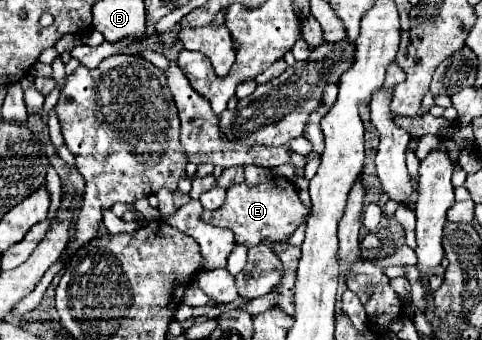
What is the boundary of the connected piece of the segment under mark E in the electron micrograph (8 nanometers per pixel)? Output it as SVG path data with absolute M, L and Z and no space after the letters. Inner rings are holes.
M272 179L256 187L248 187L246 183L230 187L226 195L226 203L218 211L204 211L202 219L210 225L230 229L236 237L236 243L242 243L248 249L258 243L264 243L266 239L272 241L272 251L278 255L278 259L282 259L282 265L284 265L284 277L278 283L278 289L276 289L278 301L274 307L294 317L294 271L298 267L298 247L292 247L286 241L309 213L310 210L302 204L290 181Z

